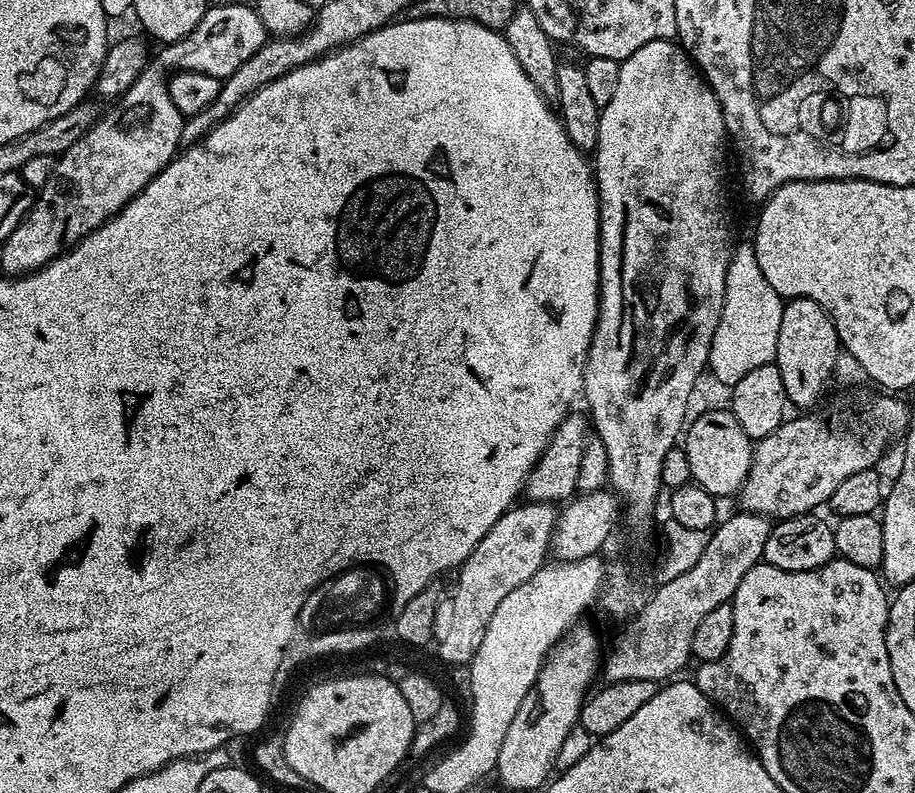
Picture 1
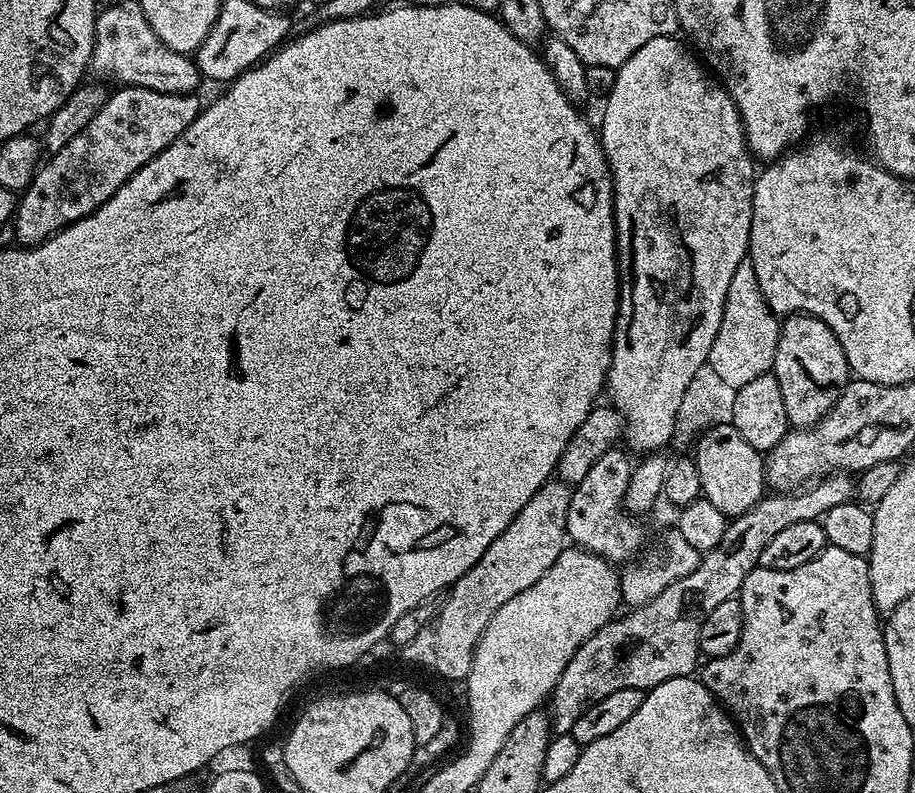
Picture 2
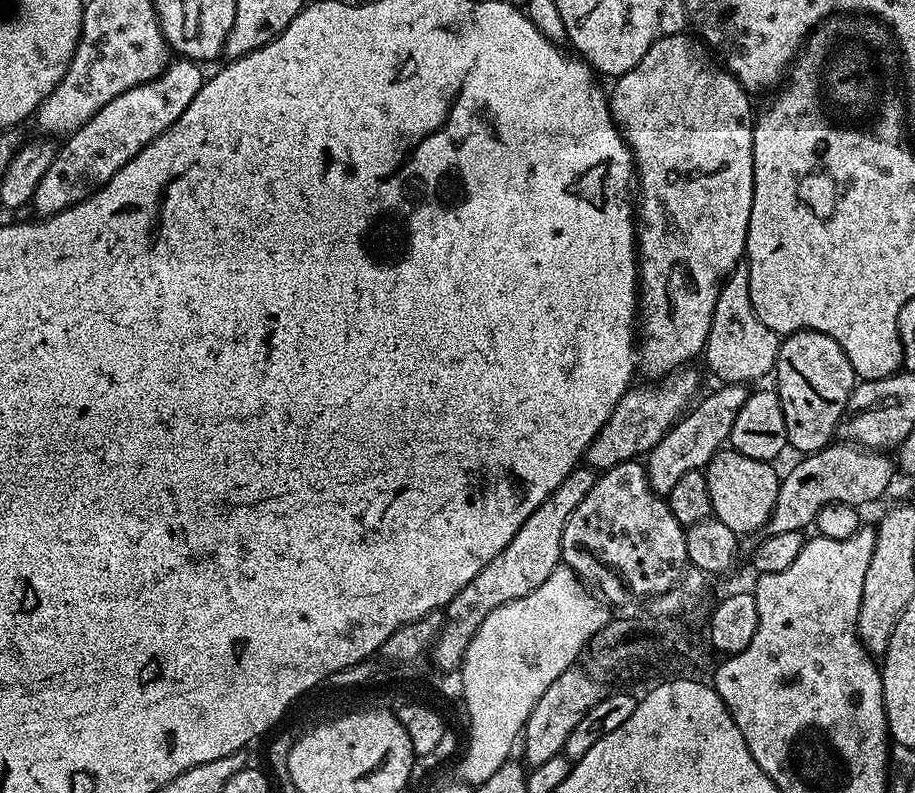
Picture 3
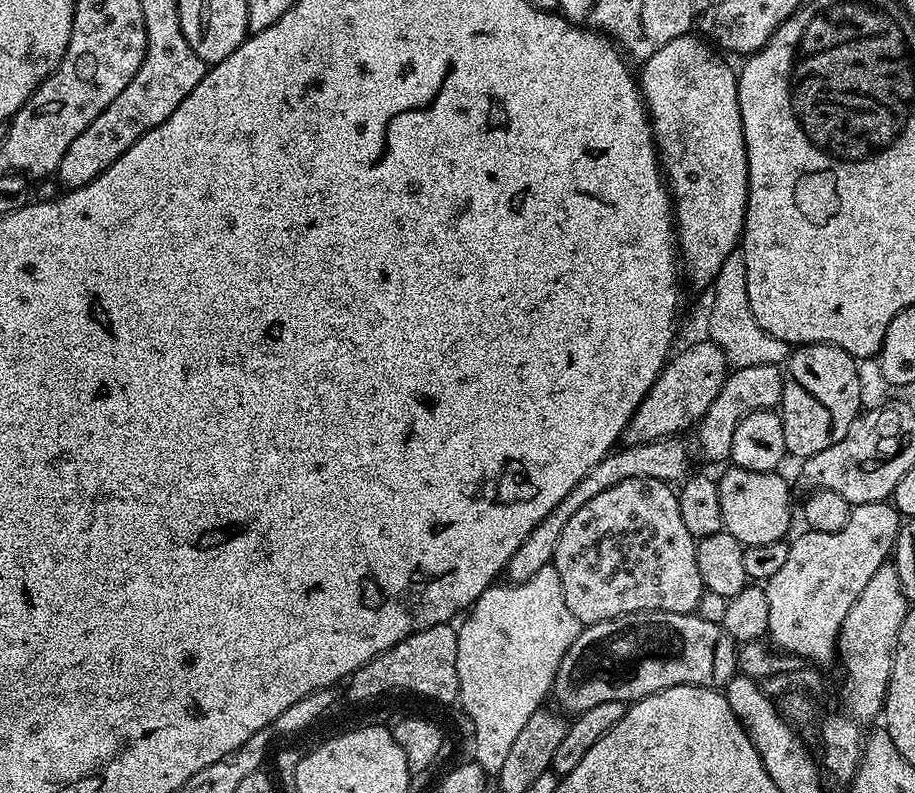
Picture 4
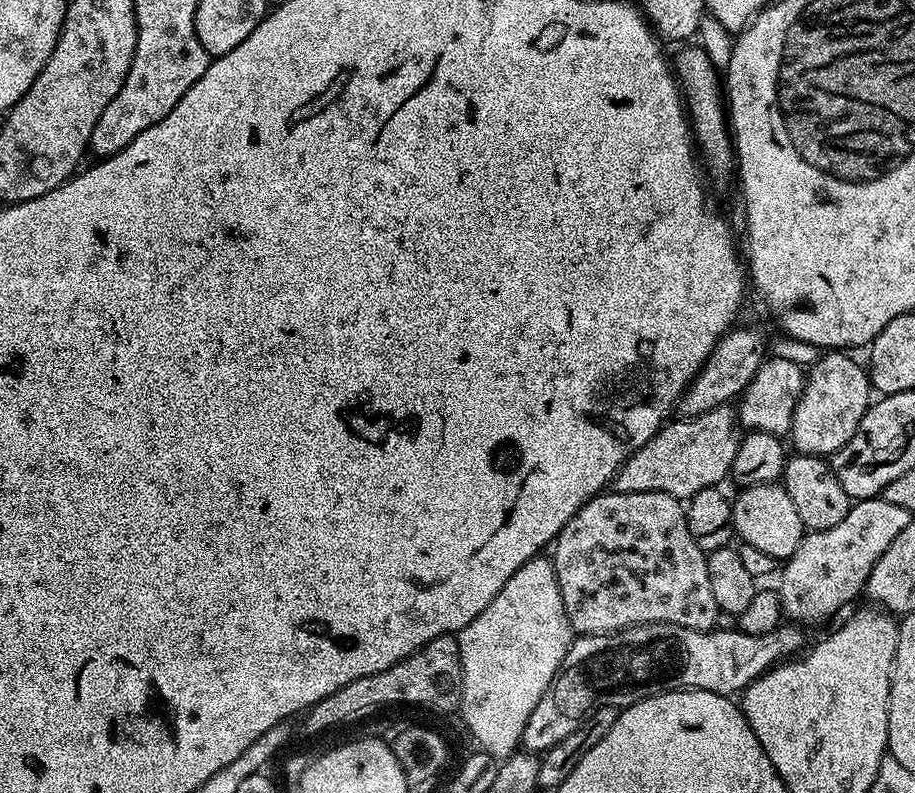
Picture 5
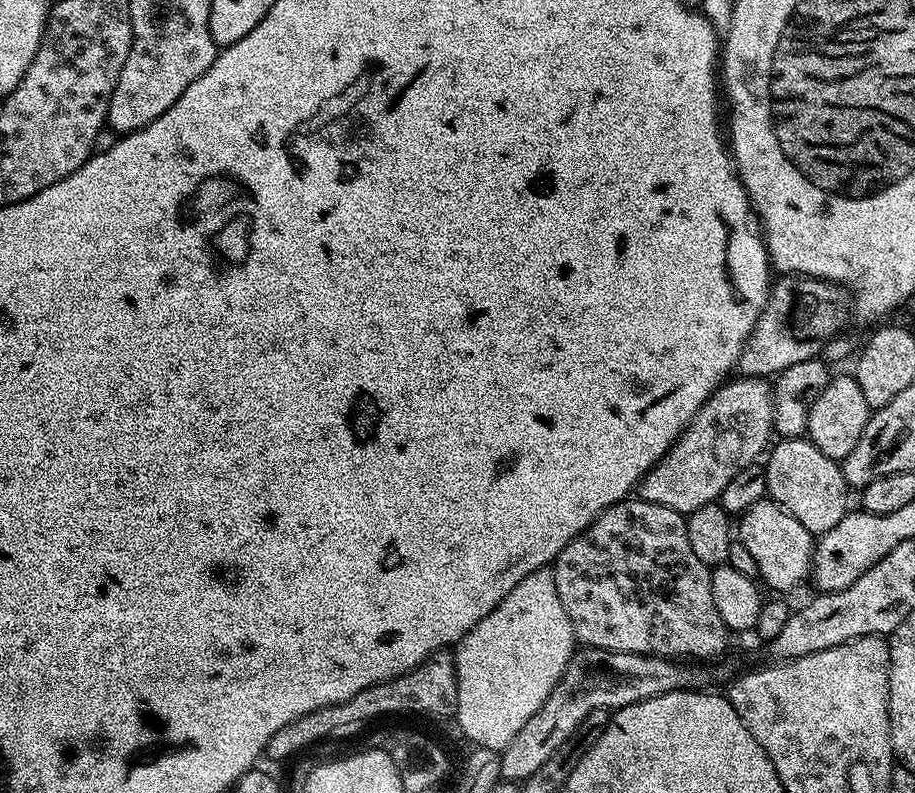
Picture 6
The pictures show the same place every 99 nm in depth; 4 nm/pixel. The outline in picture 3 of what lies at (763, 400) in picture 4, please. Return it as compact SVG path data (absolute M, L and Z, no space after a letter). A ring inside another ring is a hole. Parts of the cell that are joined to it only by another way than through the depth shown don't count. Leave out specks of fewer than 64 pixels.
M721 383L718 388L720 389L717 392L710 393L705 400L697 399L664 435L662 442L658 442L658 446L654 446L648 453L648 481L660 496L667 498L670 490L674 490L675 484L682 478L682 474L707 469L708 463L716 457L716 453L729 443L734 418L738 418L738 410L742 410L749 389L744 384L728 383Z

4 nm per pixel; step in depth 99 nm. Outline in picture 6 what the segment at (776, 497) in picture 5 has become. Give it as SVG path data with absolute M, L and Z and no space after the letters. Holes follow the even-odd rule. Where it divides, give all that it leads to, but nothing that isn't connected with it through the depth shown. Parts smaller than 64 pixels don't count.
M772 499L754 502L750 510L739 513L738 539L744 543L746 550L750 550L754 562L758 562L759 579L776 591L773 593L788 594L784 592L809 579L814 551L813 533L808 532L798 518L786 514L786 510L779 508Z

